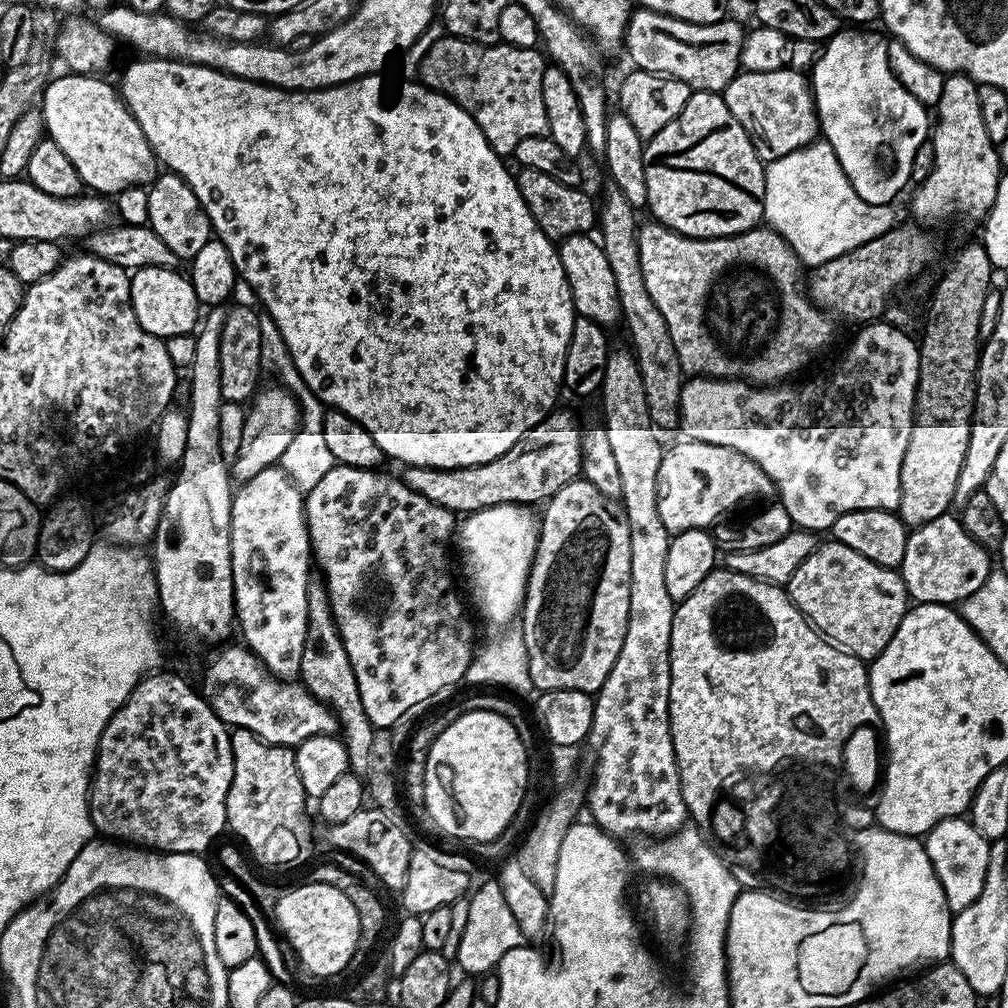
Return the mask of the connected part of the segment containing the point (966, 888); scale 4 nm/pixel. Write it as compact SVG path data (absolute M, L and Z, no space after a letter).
M951 816L938 822L922 840L926 854L942 882L946 902L953 913L966 910L978 894L982 894L982 882L986 882L986 866L990 862L989 841L972 825L971 819Z

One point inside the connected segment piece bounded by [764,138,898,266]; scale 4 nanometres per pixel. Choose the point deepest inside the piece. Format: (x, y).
(808, 201)

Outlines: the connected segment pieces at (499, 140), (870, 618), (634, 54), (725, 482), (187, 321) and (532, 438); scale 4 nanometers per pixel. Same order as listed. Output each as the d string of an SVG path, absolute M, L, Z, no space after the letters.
M444 34L432 43L424 59L420 61L418 71L424 75L422 83L425 88L444 93L458 107L472 115L474 122L478 122L486 142L490 142L492 149L501 158L511 157L516 151L518 142L522 142L522 138L548 135L546 106L542 102L542 86L546 71L546 56L543 51L536 48L510 46L503 42L475 44L457 36Z
M827 543L817 546L810 558L794 570L786 591L821 636L850 655L871 662L886 650L909 610L910 597L904 580L897 569L878 566L870 558L862 558L858 550L850 550L850 546Z
M637 7L628 20L622 48L628 51L639 71L673 76L697 92L723 93L725 86L741 71L740 54L745 31L745 25L731 18L691 24L689 20Z
M687 438L681 441L665 451L658 466L658 515L669 534L691 528L711 529L723 512L730 511L747 496L773 495L770 478L753 460L738 454L738 450Z
M158 266L138 268L131 273L132 305L142 330L161 338L192 334L197 331L202 308L194 294L191 279L185 273L183 276L182 273L183 271L175 268L159 268Z
M560 411L549 412L542 422L538 422L538 426L531 428L517 444L510 446L510 450L506 450L506 454L494 458L494 462L466 466L465 468L427 468L410 464L403 469L403 482L406 486L410 486L410 490L430 498L432 502L438 502L438 506L457 514L477 512L495 504L536 506L536 503L539 505L541 502L547 502L555 492L562 490L562 486L577 479L581 475L583 466L581 429L576 429L576 420L570 413Z

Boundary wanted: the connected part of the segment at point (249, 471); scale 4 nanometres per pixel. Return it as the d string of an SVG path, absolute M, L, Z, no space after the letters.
M283 386L261 387L247 409L242 426L242 447L230 464L233 481L243 482L254 478L263 468L271 468L286 454L286 446L294 442L294 434L300 429L300 405L295 396Z

